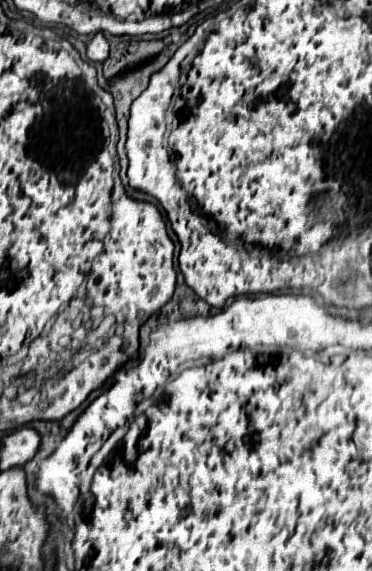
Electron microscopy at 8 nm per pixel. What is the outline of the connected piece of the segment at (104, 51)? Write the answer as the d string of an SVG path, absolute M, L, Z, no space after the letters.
M96 33L94 37L92 37L92 41L88 43L88 51L86 51L86 55L88 55L88 59L90 61L104 61L106 57L108 57L108 41L106 41L106 37L102 35L102 33Z

